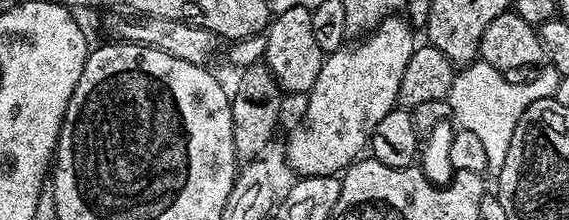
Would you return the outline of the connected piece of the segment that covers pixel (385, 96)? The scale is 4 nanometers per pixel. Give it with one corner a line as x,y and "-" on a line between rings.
405,16
386,17
377,29
365,38
359,49
343,47
329,54
320,67
320,75
312,86
306,101
306,118
290,133
286,141
286,161
298,177
333,177
359,160
361,149
367,148
372,131
388,111
398,105
398,92
404,79
404,67
414,54
415,30

